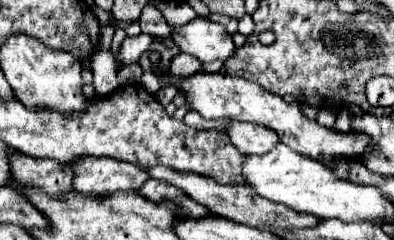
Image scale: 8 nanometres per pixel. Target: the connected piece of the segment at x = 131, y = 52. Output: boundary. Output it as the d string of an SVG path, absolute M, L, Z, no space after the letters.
M140 34L134 38L126 38L124 44L120 46L120 54L118 58L124 64L136 64L140 60L140 56L148 50L148 46L154 42L154 38L150 38L148 34Z

